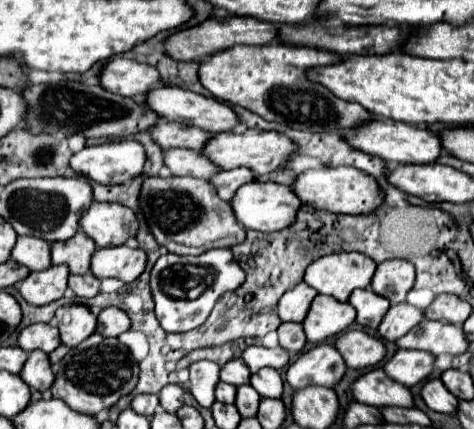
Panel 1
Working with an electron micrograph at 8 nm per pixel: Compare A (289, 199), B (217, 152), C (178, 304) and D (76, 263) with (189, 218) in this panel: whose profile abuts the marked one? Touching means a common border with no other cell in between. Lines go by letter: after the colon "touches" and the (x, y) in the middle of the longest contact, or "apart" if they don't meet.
A: touches (235, 216)
B: apart
C: touches (198, 254)
D: apart

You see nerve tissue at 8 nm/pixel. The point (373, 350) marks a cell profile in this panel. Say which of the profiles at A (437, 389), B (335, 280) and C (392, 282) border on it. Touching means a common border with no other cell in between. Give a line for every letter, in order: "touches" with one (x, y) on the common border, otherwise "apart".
A: apart
B: apart
C: apart

